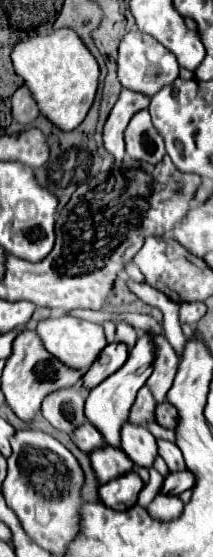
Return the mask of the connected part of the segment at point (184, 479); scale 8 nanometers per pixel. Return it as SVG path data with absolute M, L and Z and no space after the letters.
M183 470L183 472L171 472L167 478L165 478L165 484L163 484L163 490L165 494L181 494L185 490L191 490L195 484L195 476L193 472L189 470Z

